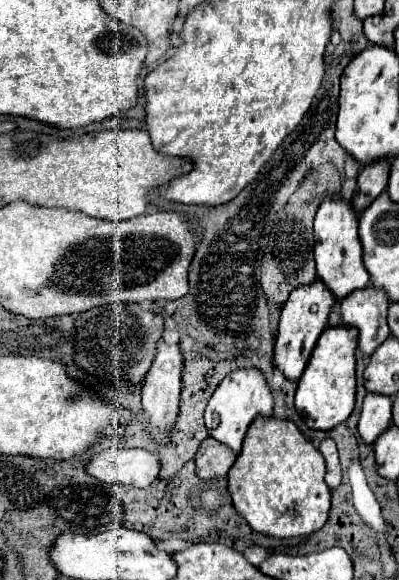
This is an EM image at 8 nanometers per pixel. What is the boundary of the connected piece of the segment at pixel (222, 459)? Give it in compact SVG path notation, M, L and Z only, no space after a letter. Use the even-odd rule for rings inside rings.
M206 438L196 456L194 456L194 462L196 462L196 474L204 480L208 478L218 478L218 476L226 476L228 470L232 468L234 460L236 460L236 452L230 450L228 446L224 446L222 442L218 442L216 438Z

